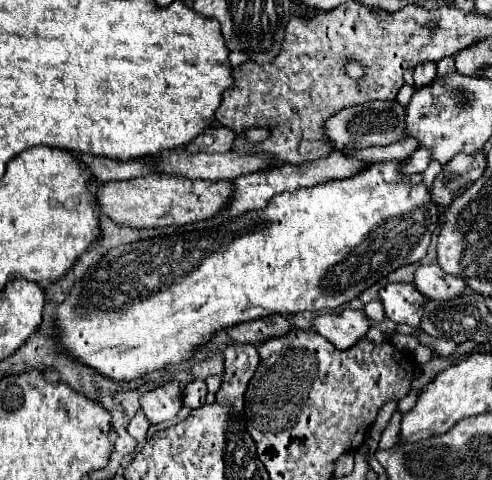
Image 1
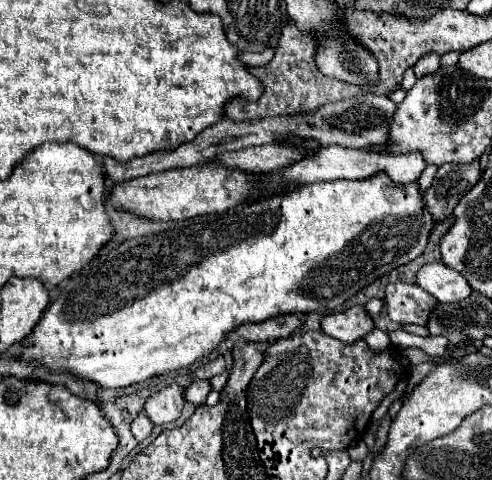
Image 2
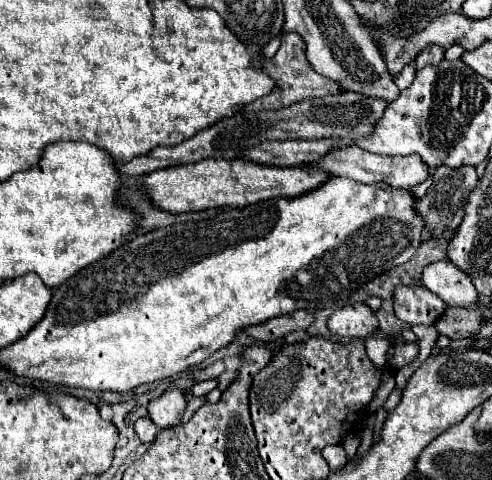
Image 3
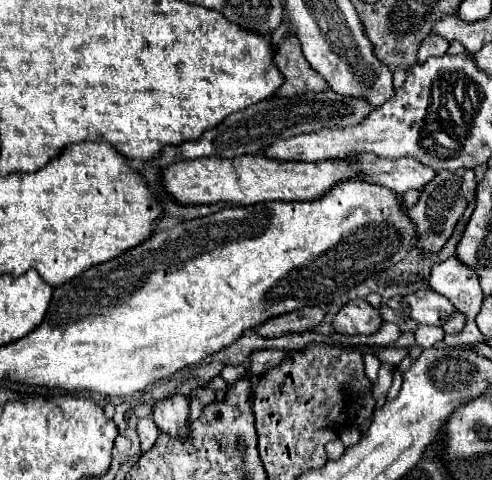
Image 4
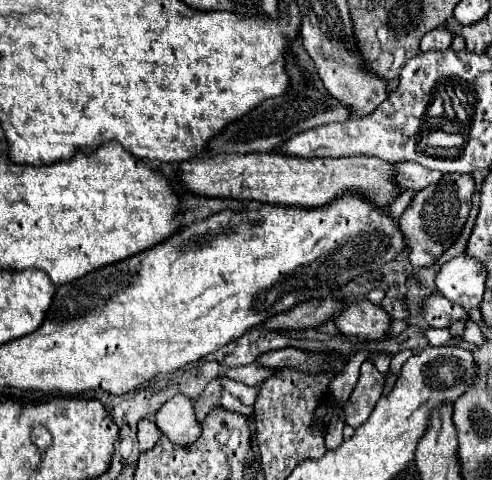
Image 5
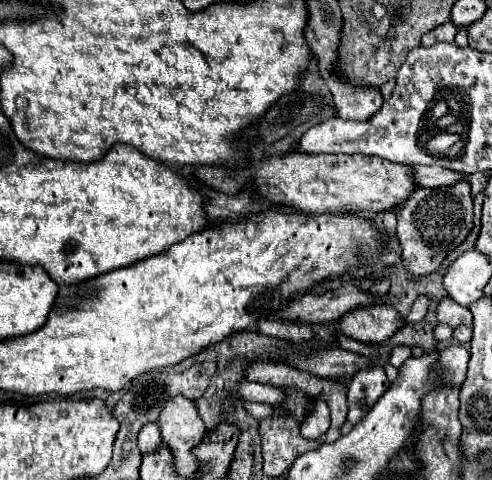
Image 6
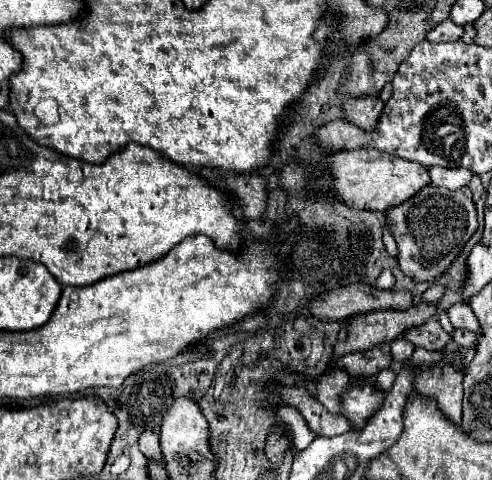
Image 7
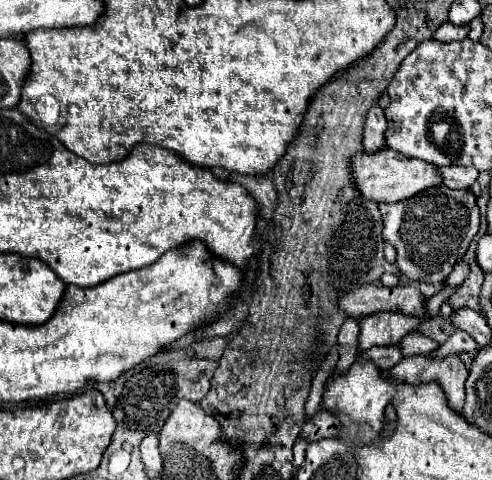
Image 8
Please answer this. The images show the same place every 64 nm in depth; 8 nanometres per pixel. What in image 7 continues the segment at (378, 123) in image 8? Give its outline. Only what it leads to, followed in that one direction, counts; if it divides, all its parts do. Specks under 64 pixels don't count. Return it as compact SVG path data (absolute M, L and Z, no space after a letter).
M346 96L340 102L340 106L344 108L344 116L348 120L352 120L356 126L364 130L372 130L380 118L384 102L380 100L380 96Z

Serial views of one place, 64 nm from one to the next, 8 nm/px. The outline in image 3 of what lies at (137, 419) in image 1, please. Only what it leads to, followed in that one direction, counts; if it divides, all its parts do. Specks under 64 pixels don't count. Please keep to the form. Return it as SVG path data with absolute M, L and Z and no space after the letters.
M148 416L138 418L136 424L134 424L134 430L136 430L136 434L138 434L138 438L140 438L142 442L152 442L154 436L156 436L156 432L158 432L156 424L154 424Z

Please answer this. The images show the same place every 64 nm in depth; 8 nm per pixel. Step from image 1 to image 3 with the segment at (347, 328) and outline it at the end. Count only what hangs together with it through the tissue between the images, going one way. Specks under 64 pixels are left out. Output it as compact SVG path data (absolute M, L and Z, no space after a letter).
M356 302L336 310L328 318L328 330L344 338L366 338L378 330L378 320L366 304Z

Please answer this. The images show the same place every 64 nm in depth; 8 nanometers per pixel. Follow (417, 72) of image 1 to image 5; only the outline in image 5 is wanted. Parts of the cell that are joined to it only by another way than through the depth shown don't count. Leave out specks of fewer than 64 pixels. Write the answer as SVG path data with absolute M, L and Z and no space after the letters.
M440 26L436 28L436 32L428 32L428 36L424 36L424 40L420 42L420 52L428 52L428 50L446 50L452 44L452 34Z

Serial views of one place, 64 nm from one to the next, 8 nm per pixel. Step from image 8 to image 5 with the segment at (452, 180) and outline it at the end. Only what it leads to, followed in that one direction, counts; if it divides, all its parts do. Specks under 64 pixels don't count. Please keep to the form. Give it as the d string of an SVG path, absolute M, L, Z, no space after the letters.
M398 162L394 164L396 168L396 176L394 176L394 184L400 190L422 190L428 184L434 184L436 180L440 180L440 176L444 176L442 172L424 168L420 164L412 164L412 162Z

